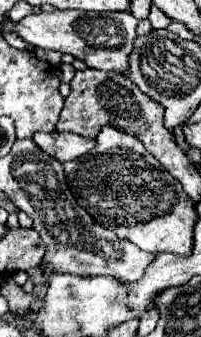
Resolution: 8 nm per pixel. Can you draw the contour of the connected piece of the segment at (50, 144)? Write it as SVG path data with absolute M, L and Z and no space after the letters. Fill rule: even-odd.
M38 132L34 134L34 142L50 156L54 156L60 162L76 160L90 152L96 146L96 140L84 138L70 132Z

